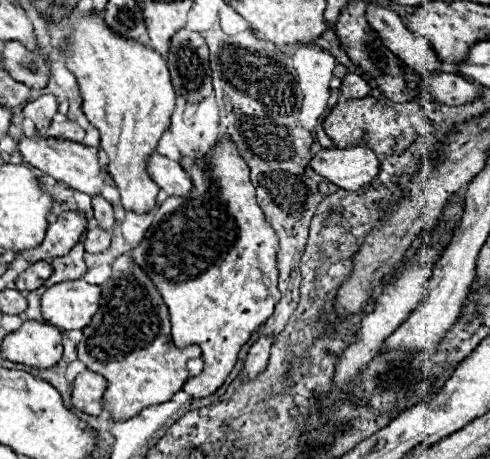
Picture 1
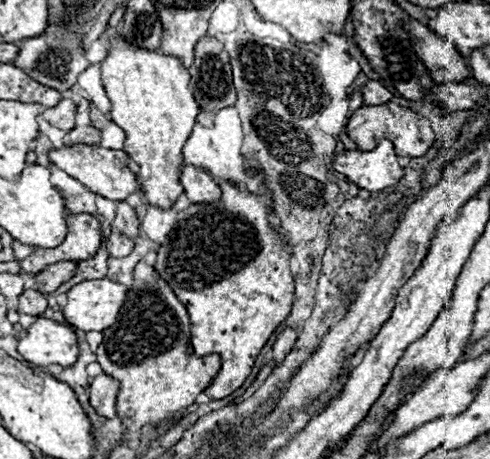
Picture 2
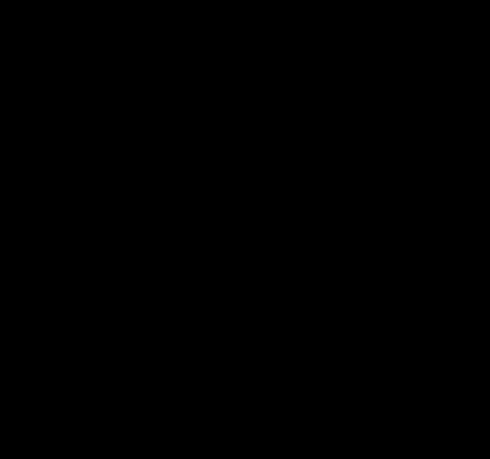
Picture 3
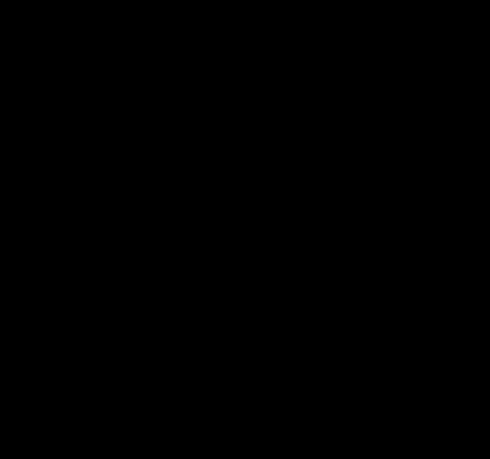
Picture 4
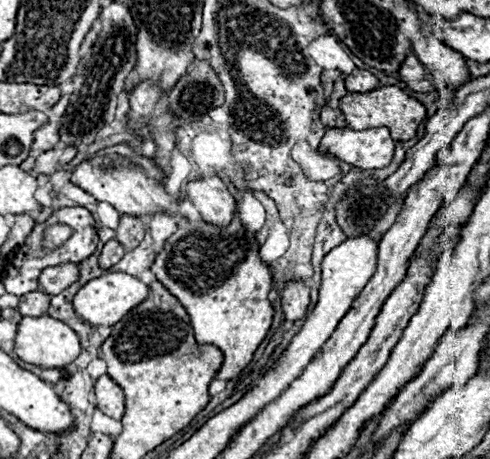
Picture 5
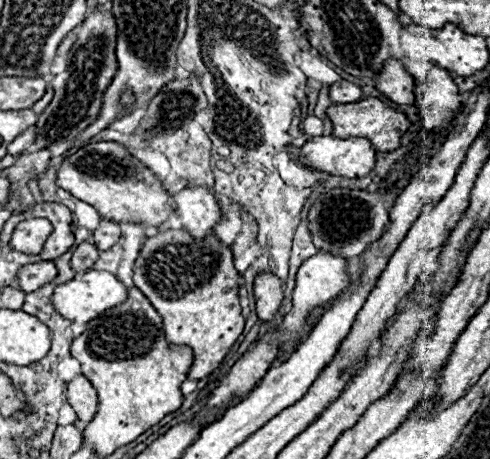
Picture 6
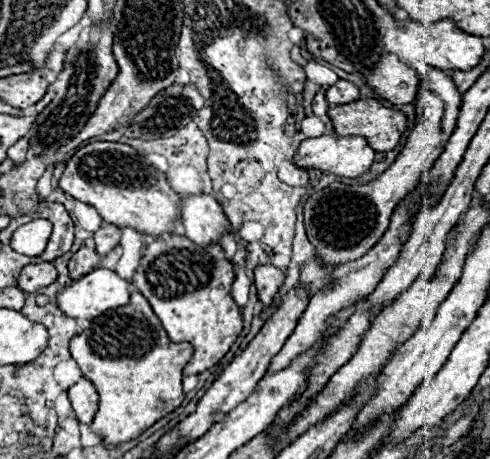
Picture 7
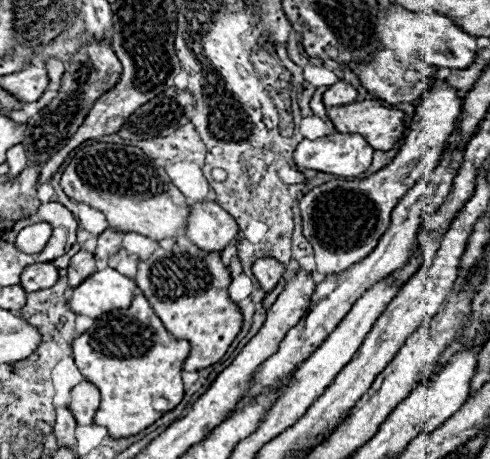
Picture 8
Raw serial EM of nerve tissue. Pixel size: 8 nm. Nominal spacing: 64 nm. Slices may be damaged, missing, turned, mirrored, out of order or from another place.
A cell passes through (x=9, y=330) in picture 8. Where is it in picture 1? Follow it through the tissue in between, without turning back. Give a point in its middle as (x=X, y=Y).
(x=33, y=344)

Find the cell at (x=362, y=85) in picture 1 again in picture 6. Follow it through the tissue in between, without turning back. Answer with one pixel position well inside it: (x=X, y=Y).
(x=343, y=92)

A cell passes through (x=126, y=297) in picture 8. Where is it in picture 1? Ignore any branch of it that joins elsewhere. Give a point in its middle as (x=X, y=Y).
(x=70, y=305)

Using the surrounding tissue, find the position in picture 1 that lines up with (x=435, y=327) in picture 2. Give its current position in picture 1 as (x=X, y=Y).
(x=414, y=322)

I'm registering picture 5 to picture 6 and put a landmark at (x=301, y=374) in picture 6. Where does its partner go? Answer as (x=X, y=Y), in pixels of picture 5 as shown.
(x=330, y=366)

